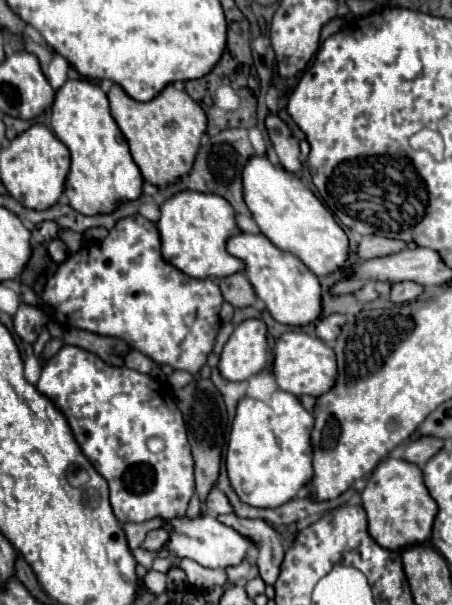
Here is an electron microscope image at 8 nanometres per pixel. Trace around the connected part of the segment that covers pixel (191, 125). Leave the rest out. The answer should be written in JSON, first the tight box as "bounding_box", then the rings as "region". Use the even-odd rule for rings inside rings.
{"bounding_box":[107,84,207,186],"region":[[[115,84],[107,96],[111,102],[111,114],[125,134],[133,160],[141,168],[147,182],[153,186],[167,186],[191,172],[201,136],[207,130],[207,116],[185,90],[177,90],[169,84],[157,98],[149,102],[137,102]],[[169,122],[175,122],[175,126],[169,126]]]}

